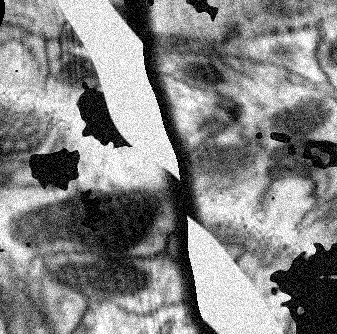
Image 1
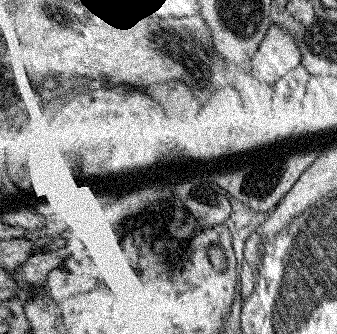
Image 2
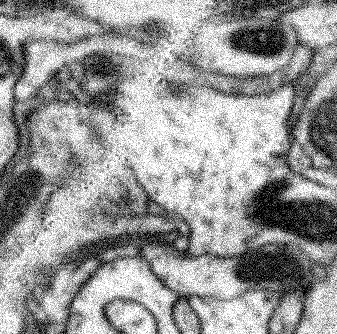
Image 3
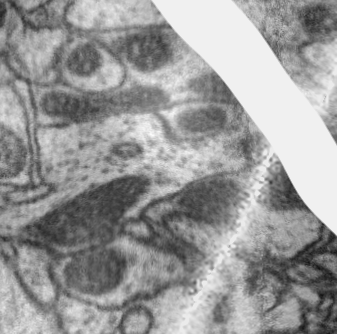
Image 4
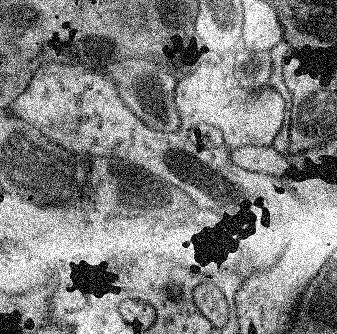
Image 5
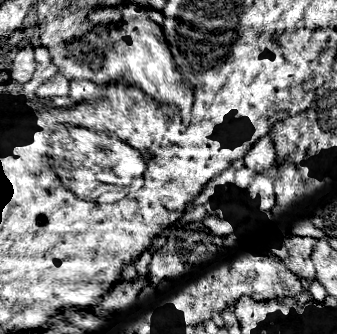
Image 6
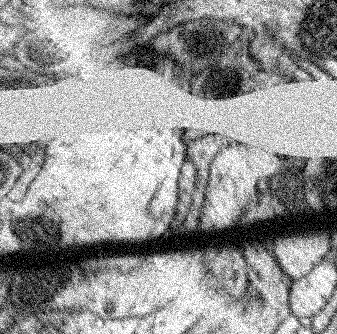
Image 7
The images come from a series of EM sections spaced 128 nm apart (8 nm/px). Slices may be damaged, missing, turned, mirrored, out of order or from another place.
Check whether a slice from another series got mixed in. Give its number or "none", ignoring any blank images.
6

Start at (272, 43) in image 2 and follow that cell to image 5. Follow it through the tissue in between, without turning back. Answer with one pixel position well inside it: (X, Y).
(260, 30)

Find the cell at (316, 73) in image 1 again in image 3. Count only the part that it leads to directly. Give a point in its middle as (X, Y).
(43, 59)

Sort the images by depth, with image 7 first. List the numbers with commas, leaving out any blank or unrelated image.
7, 3, 1, 4, 5, 2

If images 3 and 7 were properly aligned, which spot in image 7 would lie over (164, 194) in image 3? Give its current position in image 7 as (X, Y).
(159, 224)

